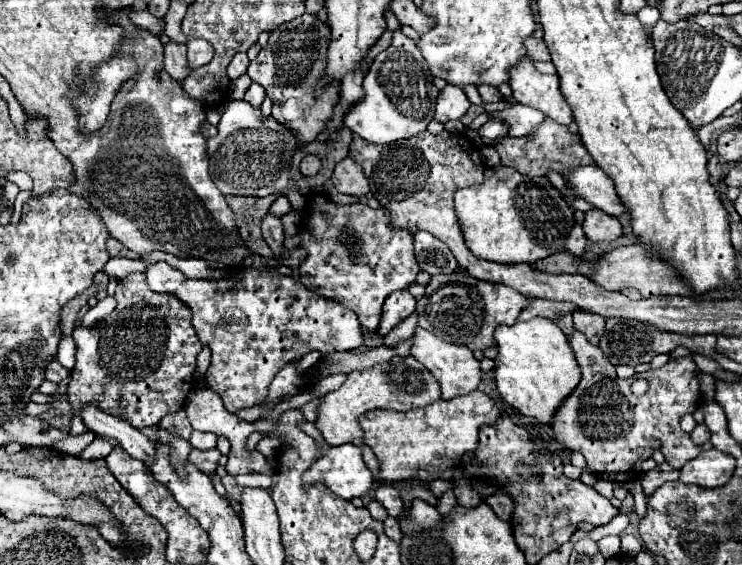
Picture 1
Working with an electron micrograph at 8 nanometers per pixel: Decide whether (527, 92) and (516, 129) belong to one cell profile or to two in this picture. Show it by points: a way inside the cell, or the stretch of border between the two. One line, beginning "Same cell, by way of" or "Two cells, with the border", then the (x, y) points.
Two cells, with the border (512, 102), (518, 104), (525, 104), (526, 106), (531, 106), (532, 108), (537, 108), (538, 110), (540, 110), (540, 112), (544, 113), (545, 117)

